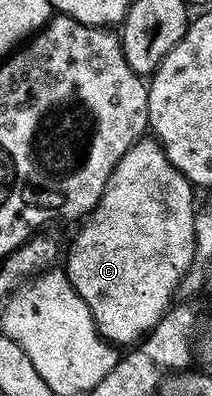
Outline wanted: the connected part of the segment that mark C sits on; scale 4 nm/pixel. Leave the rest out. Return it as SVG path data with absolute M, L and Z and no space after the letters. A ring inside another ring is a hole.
M140 138L119 159L97 206L78 225L79 233L71 249L65 252L65 271L71 285L89 306L96 327L112 345L138 345L172 307L187 269L183 266L171 268L171 256L190 257L194 253L195 195L196 189L183 177L181 170L172 166L158 140Z

